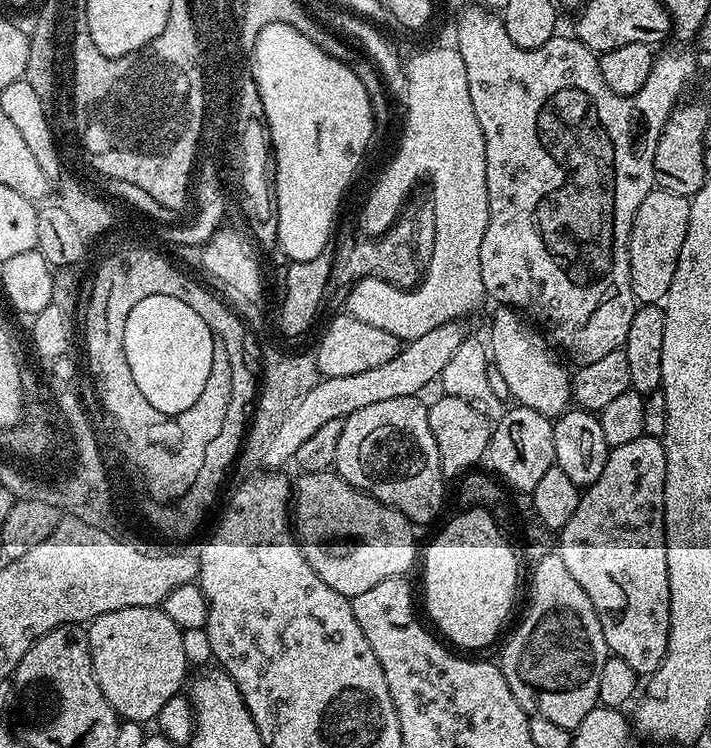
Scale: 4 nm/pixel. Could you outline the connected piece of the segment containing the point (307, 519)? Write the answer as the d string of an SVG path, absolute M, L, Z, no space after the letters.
M335 471L305 472L297 475L297 477L297 480L294 480L294 535L300 545L302 554L306 558L306 562L310 562L314 574L318 574L318 578L322 578L322 582L326 582L326 586L330 586L330 590L338 590L338 594L351 598L362 594L365 590L370 590L373 586L378 586L378 582L386 582L386 578L408 576L415 564L417 567L418 548L416 552L416 536L412 533L414 525L402 513L382 502L378 502L373 496L368 496L364 492L359 492L356 488L351 488L342 477L336 475Z

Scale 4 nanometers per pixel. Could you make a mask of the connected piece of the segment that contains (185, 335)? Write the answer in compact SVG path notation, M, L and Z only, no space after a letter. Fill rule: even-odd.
M164 294L145 298L131 311L125 329L126 362L130 372L136 372L136 380L140 380L140 388L144 388L144 396L156 404L156 408L164 408L164 412L176 412L176 408L188 408L192 400L196 400L196 392L200 392L200 384L204 384L204 376L208 376L208 356L212 356L218 344L208 344L208 332L204 332L204 321L196 320L192 312L188 312L185 302L176 304L176 300L164 300Z

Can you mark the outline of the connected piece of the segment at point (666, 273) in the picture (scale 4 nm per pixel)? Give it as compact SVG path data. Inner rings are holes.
M654 190L642 198L642 206L634 214L634 222L628 239L630 258L630 282L632 293L641 305L660 304L674 282L674 270L678 266L678 254L682 254L682 242L686 242L686 230L690 226L690 200L673 192Z

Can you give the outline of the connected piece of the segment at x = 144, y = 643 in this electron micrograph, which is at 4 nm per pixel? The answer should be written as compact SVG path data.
M163 607L114 610L96 617L86 631L98 686L117 717L155 721L158 710L170 698L181 695L190 665L182 651L182 629L164 613Z

